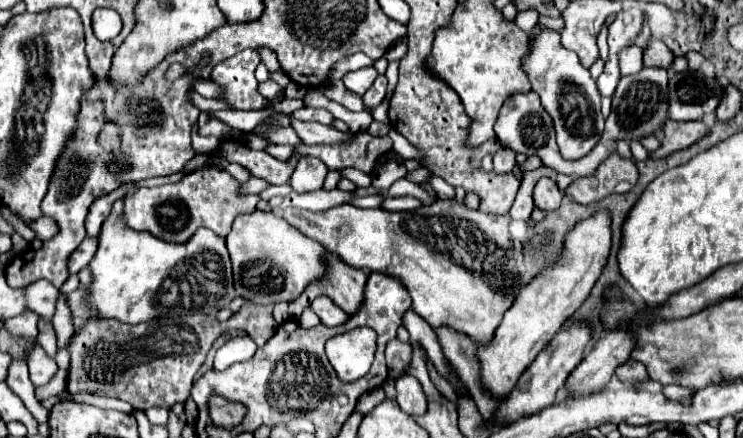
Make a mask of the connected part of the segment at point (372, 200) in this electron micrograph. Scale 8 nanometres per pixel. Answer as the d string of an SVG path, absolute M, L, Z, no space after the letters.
M374 194L374 196L356 198L356 200L352 200L352 204L354 204L354 206L360 206L360 208L380 208L382 196L380 196L380 194Z

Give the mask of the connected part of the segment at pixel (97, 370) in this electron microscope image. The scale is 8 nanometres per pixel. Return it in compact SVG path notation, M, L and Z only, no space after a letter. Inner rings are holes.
M246 302L226 322L220 322L212 314L190 314L184 318L156 318L136 326L92 314L82 328L74 332L68 344L70 370L66 388L70 394L90 392L98 396L114 396L136 410L146 410L150 406L170 408L190 396L198 368L204 364L210 346L224 330L244 330L256 338L258 346L262 346L278 328L272 310L274 304L260 306Z

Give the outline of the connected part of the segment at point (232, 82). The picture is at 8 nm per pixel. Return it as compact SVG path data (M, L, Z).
M246 48L240 54L232 56L230 60L222 60L218 66L214 66L212 70L212 81L222 88L222 100L234 108L234 110L262 110L264 106L268 106L268 100L264 96L260 96L260 92L256 90L258 80L254 78L254 70L260 64L260 52L256 48Z

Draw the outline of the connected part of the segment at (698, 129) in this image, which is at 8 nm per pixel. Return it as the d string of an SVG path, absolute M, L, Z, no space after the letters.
M668 120L668 124L664 124L664 132L660 132L662 146L656 152L652 152L652 158L666 158L678 150L690 148L700 138L704 138L708 132L710 128L702 120L696 120L696 122Z

